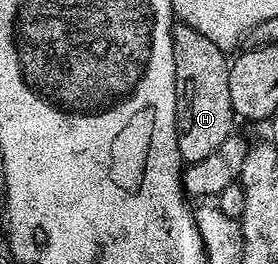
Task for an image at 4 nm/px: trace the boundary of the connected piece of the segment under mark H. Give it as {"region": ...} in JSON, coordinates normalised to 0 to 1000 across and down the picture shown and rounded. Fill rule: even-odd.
{"region":[[[655,83],[633,87],[622,110],[622,220],[637,295],[637,553],[651,568],[662,625],[680,625],[723,614],[723,598],[766,583],[766,568],[781,568],[781,553],[795,553],[795,538],[809,538],[809,523],[835,511],[842,485],[831,481],[853,466],[853,443],[838,386],[824,386],[831,250],[820,201],[806,186],[766,174],[766,159],[737,144],[737,129],[709,129],[709,114]]]}

